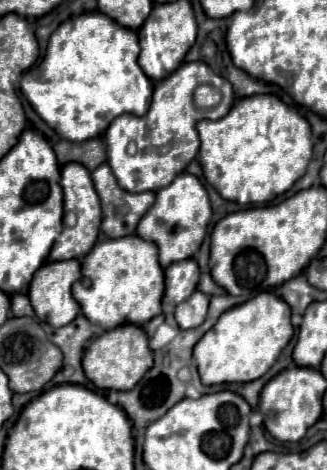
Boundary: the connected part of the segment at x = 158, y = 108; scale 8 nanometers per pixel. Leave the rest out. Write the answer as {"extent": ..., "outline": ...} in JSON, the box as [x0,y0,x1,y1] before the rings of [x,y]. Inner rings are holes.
{"extent":[106,62,234,192],"outline":[[[184,62],[176,72],[166,80],[160,80],[154,88],[154,100],[146,116],[122,114],[106,130],[106,152],[108,164],[118,180],[118,184],[128,192],[146,192],[160,190],[174,176],[186,170],[186,166],[196,158],[200,140],[196,124],[200,120],[218,120],[224,118],[234,102],[234,92],[228,80],[214,74],[208,64],[202,62]],[[200,84],[208,84],[220,90],[222,102],[210,110],[198,110],[194,106],[192,94]]]}

